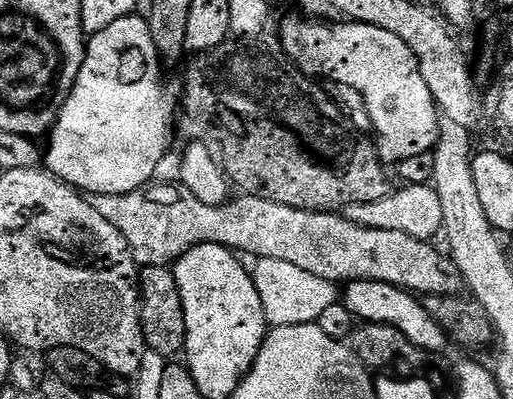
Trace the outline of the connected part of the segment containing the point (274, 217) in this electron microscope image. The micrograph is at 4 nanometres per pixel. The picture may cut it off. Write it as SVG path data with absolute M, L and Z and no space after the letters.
M153 182L145 185L139 191L131 191L125 195L94 195L90 202L122 237L126 237L126 245L134 257L137 268L146 266L164 266L175 264L192 247L200 243L217 243L237 253L245 251L254 255L257 260L276 258L278 261L288 261L298 265L308 273L335 285L347 285L358 279L370 279L379 283L389 283L395 287L402 287L420 297L453 295L455 296L465 286L466 280L451 254L439 251L426 239L412 237L410 233L395 231L394 229L378 229L358 225L350 221L343 214L326 211L303 211L294 209L290 205L282 205L278 201L266 201L257 195L243 193L229 198L221 207L206 205L198 201L190 189L186 189L179 182Z

